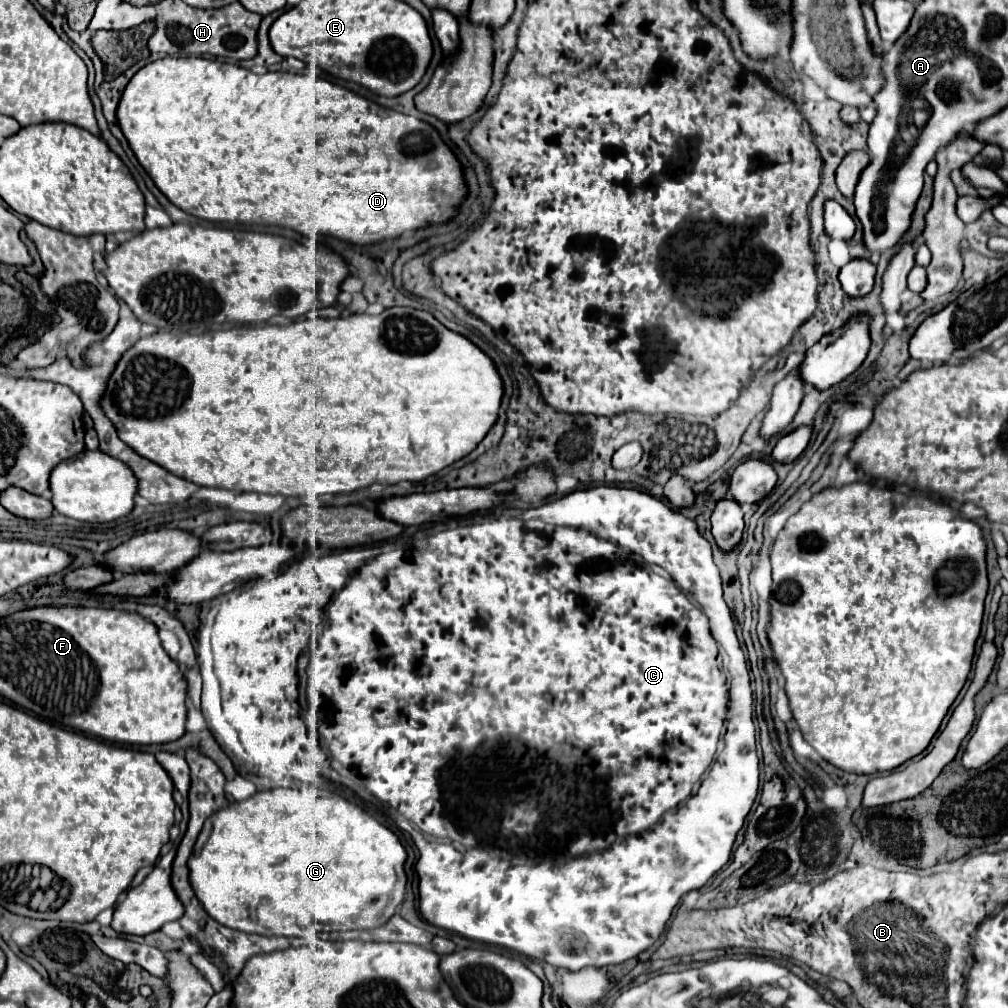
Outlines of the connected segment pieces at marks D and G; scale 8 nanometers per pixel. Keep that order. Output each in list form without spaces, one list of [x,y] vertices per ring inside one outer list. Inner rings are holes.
[[[179,56],[163,58],[143,66],[123,90],[123,96],[117,106],[117,122],[125,134],[129,148],[133,150],[139,164],[151,176],[155,186],[181,210],[191,216],[209,220],[209,222],[231,222],[231,224],[255,224],[255,226],[281,226],[295,230],[307,238],[315,236],[335,236],[349,244],[377,244],[387,238],[397,238],[407,230],[417,230],[433,222],[445,222],[455,216],[455,208],[467,196],[461,164],[449,146],[439,138],[437,130],[427,122],[421,122],[413,116],[383,108],[371,100],[365,100],[341,86],[335,86],[319,76],[307,74],[289,74],[289,72],[267,72],[253,74],[248,69],[218,60],[197,58],[197,56]]]
[[[303,786],[303,790],[295,790],[295,788],[261,790],[247,800],[233,802],[231,806],[221,808],[215,814],[211,814],[203,824],[203,830],[193,846],[193,854],[189,856],[187,866],[189,866],[189,884],[191,884],[197,900],[201,902],[203,910],[219,924],[233,928],[233,930],[249,932],[249,934],[261,934],[261,936],[299,936],[299,930],[307,928],[307,926],[313,926],[319,932],[383,926],[395,914],[397,906],[403,902],[403,888],[407,882],[407,876],[403,870],[405,858],[407,858],[407,854],[405,854],[405,848],[401,846],[399,838],[389,828],[381,826],[363,808],[349,804],[345,798],[337,796],[335,792],[329,792],[323,788],[313,788],[313,786]]]

